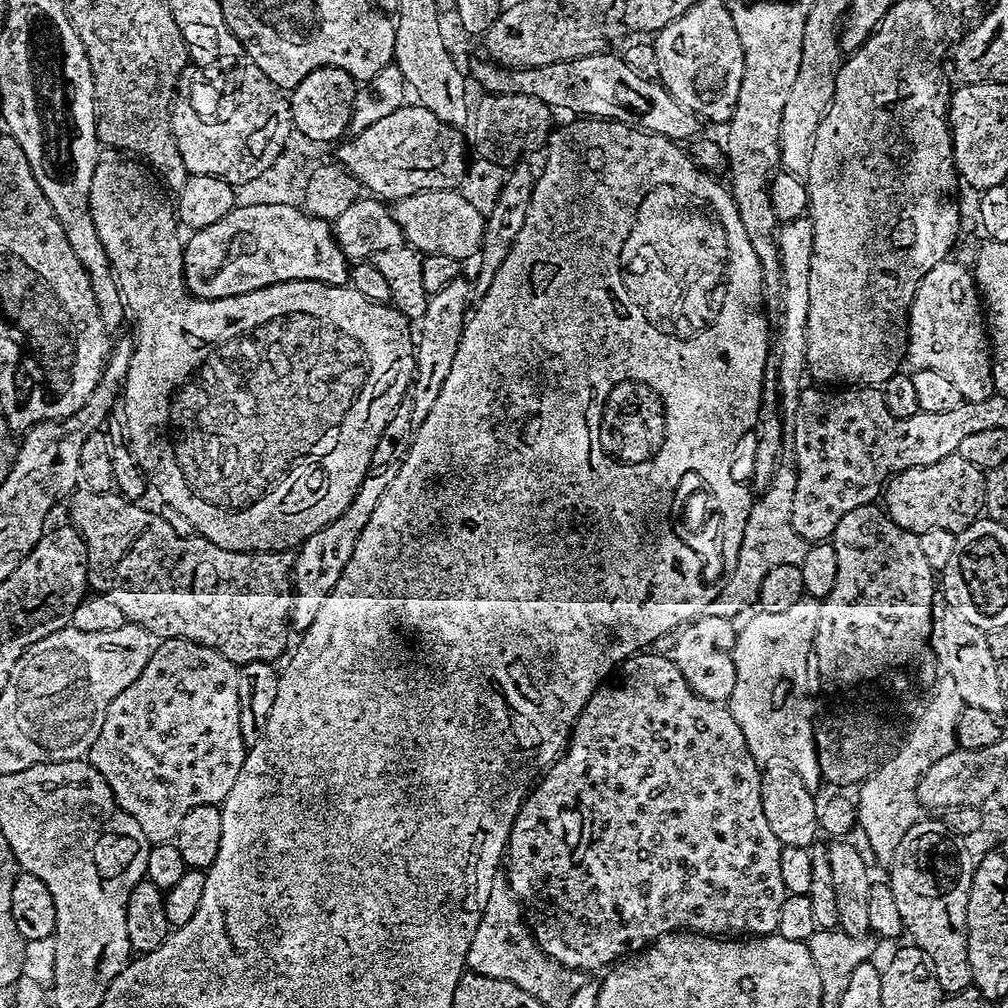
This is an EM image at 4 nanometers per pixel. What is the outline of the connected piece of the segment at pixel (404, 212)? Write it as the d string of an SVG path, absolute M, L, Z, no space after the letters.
M430 190L410 194L391 205L392 217L398 222L405 241L425 254L446 254L467 262L480 250L484 233L484 217L463 197L460 190Z

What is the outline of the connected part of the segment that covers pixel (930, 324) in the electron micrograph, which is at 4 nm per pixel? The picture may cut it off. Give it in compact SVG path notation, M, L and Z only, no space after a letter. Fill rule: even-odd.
M949 258L934 266L920 280L918 290L912 299L908 311L908 347L906 364L912 370L935 370L942 374L946 382L954 382L958 394L970 402L982 402L996 392L992 377L992 349L986 327L986 317L980 299L980 291L976 288L976 277L971 271L963 268L955 259Z

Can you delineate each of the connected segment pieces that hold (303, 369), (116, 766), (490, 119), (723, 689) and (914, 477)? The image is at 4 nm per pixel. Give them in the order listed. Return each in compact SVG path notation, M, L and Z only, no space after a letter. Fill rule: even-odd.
M101 147L94 182L90 182L90 214L94 218L94 227L98 229L98 238L102 238L102 246L106 246L112 273L116 275L120 293L124 295L125 309L136 315L136 336L122 393L126 443L132 449L132 456L147 483L156 487L161 501L180 511L193 529L210 542L235 552L295 549L310 534L334 522L334 518L350 506L354 494L358 494L358 486L362 486L372 468L374 446L378 446L378 438L382 438L386 422L390 422L394 410L398 410L398 402L409 395L412 371L416 368L414 336L411 331L408 333L410 321L394 307L362 298L362 294L351 286L313 280L291 280L221 300L203 300L193 296L184 285L184 244L182 236L180 240L176 233L176 210L164 195L165 189L158 183L157 177L139 159L117 148Z
M160 640L155 645L150 662L144 671L142 682L137 682L126 686L118 698L110 702L110 710L106 710L106 718L102 718L102 730L98 730L98 738L94 738L94 746L90 746L87 754L88 763L106 778L106 786L114 794L118 806L142 826L142 834L146 834L149 845L167 844L175 841L178 834L178 825L182 823L182 818L194 810L194 806L206 806L207 804L221 805L224 803L226 794L230 794L230 789L234 787L234 781L238 778L238 770L242 770L242 762L246 745L242 738L242 730L238 726L238 674L239 667L230 663L218 650L210 646L202 646L193 640Z
M484 94L481 97L477 104L475 101L470 112L470 144L477 157L487 162L511 166L527 157L524 156L527 152L536 152L549 143L547 140L552 132L554 112L538 98L530 98L526 94Z
M705 614L675 633L670 655L678 670L682 670L682 678L686 678L694 694L715 704L727 705L728 699L734 694L736 681L734 646L737 631L733 621Z
M959 454L947 456L937 464L902 470L895 476L888 477L882 493L882 507L890 519L902 526L902 530L910 530L917 534L926 530L950 530L958 533L973 524L981 515L984 506L984 477L982 469L966 462L966 458Z

